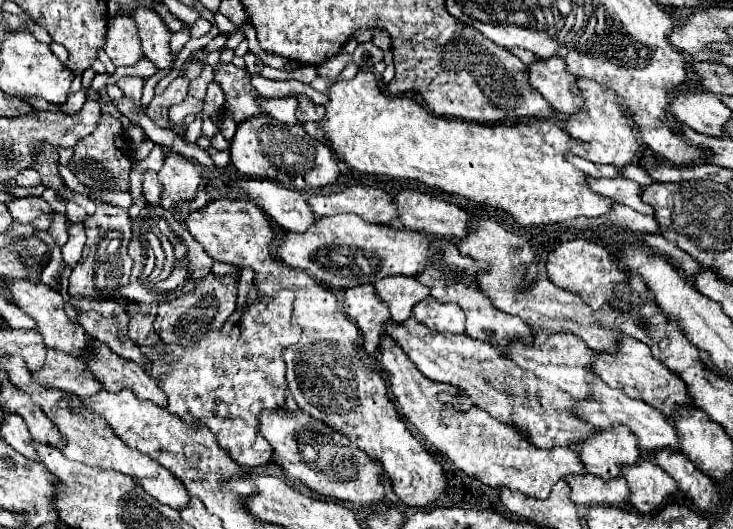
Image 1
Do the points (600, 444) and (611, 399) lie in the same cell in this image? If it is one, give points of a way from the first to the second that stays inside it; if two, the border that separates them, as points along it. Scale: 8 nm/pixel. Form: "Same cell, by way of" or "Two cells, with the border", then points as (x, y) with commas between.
Two cells, with the border (599, 430), (612, 429), (616, 424), (621, 424), (622, 426), (628, 427), (637, 436), (640, 448), (643, 451)

